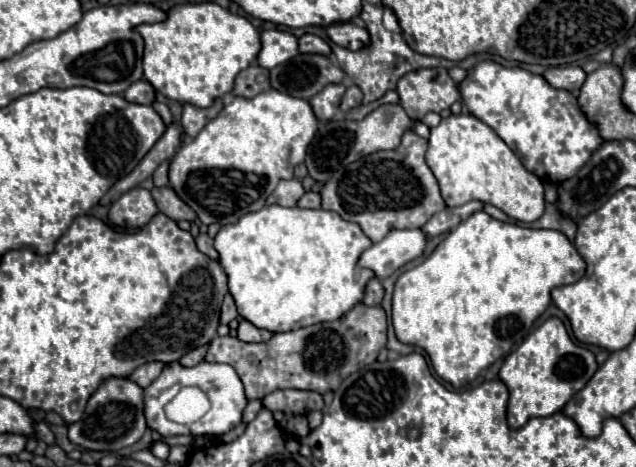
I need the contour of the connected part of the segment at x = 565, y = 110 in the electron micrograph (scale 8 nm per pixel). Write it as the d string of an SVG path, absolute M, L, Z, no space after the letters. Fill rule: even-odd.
M479 62L459 86L469 112L495 130L529 170L553 184L571 178L603 142L597 128L581 114L575 96L565 90L553 90L541 76L527 70Z

